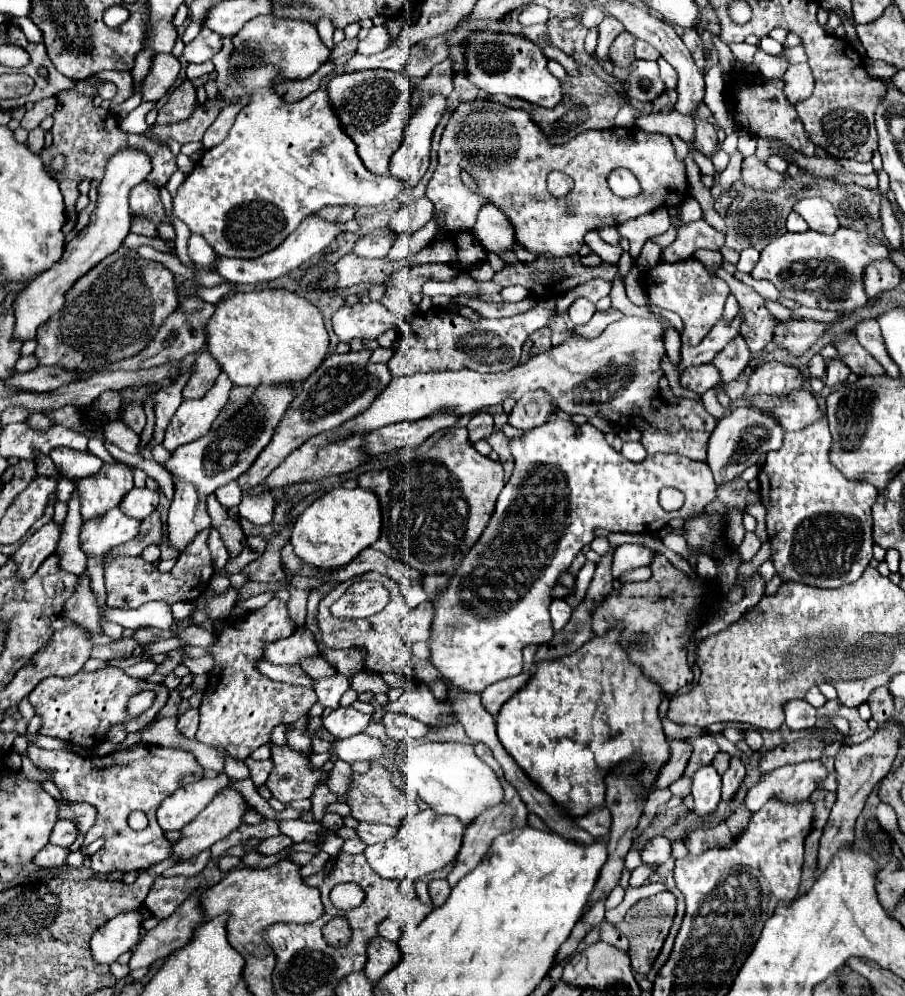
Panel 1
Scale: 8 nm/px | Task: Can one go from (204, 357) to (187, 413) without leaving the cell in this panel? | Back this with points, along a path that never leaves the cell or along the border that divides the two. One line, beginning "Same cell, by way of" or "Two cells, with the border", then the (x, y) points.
Two cells, with the border (183, 401), (205, 397), (214, 386), (221, 372)

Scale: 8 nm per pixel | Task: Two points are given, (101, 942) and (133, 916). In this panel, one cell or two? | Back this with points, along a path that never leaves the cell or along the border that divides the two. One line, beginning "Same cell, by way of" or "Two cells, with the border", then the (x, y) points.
Same cell, by way of (119, 929)

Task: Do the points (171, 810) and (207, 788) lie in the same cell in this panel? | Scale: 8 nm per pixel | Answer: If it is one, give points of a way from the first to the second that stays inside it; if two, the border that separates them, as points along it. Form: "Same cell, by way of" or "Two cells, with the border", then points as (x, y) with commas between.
Same cell, by way of (189, 799)

